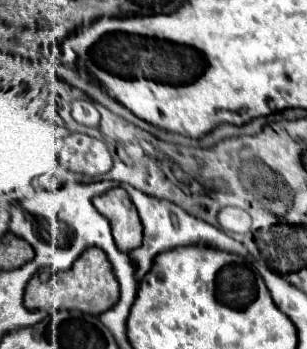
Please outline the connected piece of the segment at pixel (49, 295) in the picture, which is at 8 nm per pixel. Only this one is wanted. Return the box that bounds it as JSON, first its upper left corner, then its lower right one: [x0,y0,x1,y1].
[25,248,119,316]

